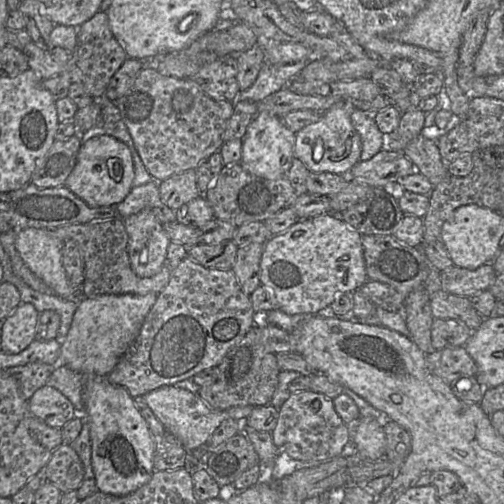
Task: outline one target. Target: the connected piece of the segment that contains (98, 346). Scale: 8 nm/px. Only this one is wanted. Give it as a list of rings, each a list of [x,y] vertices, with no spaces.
[[[102,294],[85,298],[77,307],[61,344],[59,363],[84,374],[108,376],[140,333],[158,294]]]

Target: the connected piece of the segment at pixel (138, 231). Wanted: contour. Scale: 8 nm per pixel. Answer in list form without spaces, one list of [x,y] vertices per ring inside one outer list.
[[[150,209],[123,219],[128,234],[128,255],[133,272],[142,278],[159,273],[166,263],[170,238]]]

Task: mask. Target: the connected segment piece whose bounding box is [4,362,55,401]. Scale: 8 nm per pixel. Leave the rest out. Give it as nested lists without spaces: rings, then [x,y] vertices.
[[[33,362],[13,366],[4,371],[18,381],[22,395],[28,401],[36,390],[46,385],[54,369],[55,365]]]

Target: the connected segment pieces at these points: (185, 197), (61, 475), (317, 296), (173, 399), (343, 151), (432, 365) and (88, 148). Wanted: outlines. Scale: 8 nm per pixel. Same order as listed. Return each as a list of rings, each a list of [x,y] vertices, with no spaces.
[[[189,169],[158,183],[161,201],[175,212],[192,199],[201,196],[196,181],[196,170]]]
[[[62,444],[52,451],[46,466],[48,481],[62,493],[78,490],[85,479],[83,463],[70,444]]]
[[[335,213],[302,219],[264,244],[261,285],[273,291],[279,309],[288,315],[330,309],[338,295],[352,294],[368,281],[362,238]]]
[[[175,385],[162,386],[144,395],[147,406],[157,419],[173,436],[175,436],[187,451],[203,446],[212,436],[221,422],[227,418],[245,422],[253,411],[253,406],[237,406],[227,410],[216,410],[207,405],[199,395]]]
[[[339,101],[322,114],[319,121],[312,123],[296,133],[294,156],[310,172],[330,172],[337,175],[348,175],[359,162],[362,141],[351,122],[351,109],[345,101]]]
[[[464,346],[435,350],[426,356],[428,369],[448,385],[463,377],[477,378],[478,368]]]
[[[111,135],[82,136],[83,143],[76,164],[64,186],[81,198],[90,207],[112,206],[122,202],[129,194],[135,177],[133,157],[129,147]]]

